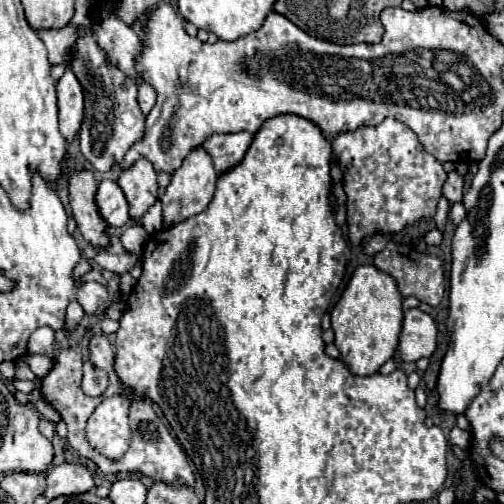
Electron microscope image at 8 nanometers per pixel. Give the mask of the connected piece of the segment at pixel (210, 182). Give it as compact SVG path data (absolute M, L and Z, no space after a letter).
M202 147L196 149L196 151L192 151L184 159L182 167L172 173L172 183L166 187L164 195L160 197L164 227L172 227L174 223L180 223L182 219L190 219L190 217L202 213L210 205L210 199L214 197L216 179L218 179L218 175L216 175L216 171L212 167L210 155Z

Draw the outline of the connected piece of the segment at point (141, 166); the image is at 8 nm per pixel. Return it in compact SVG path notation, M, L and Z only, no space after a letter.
M140 159L132 169L122 171L118 185L122 187L126 201L130 203L132 221L140 221L158 199L158 179L146 159Z

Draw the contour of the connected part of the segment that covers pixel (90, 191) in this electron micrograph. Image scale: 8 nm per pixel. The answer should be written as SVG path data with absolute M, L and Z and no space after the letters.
M82 169L82 171L68 173L66 185L68 185L70 209L72 209L72 215L78 223L82 237L86 241L90 241L92 245L96 245L98 249L102 249L104 245L108 245L108 237L106 237L108 225L100 217L96 201L94 201L98 183L96 183L92 171Z

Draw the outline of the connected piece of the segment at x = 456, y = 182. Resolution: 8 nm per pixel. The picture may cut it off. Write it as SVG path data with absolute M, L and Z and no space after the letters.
M456 171L448 173L448 179L446 179L444 187L442 187L442 195L450 203L456 203L456 201L462 201L462 191L464 191L464 179Z

